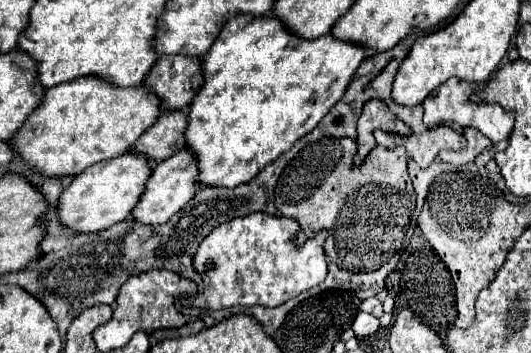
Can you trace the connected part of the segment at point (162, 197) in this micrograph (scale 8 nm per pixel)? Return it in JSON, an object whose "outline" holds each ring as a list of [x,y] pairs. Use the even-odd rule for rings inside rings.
{"outline":[[[183,148],[181,152],[175,152],[169,160],[163,160],[153,168],[151,178],[147,180],[147,188],[139,200],[139,204],[133,210],[133,218],[143,222],[143,224],[163,224],[167,222],[175,212],[179,212],[199,190],[197,182],[197,158],[193,156],[191,150]]]}

